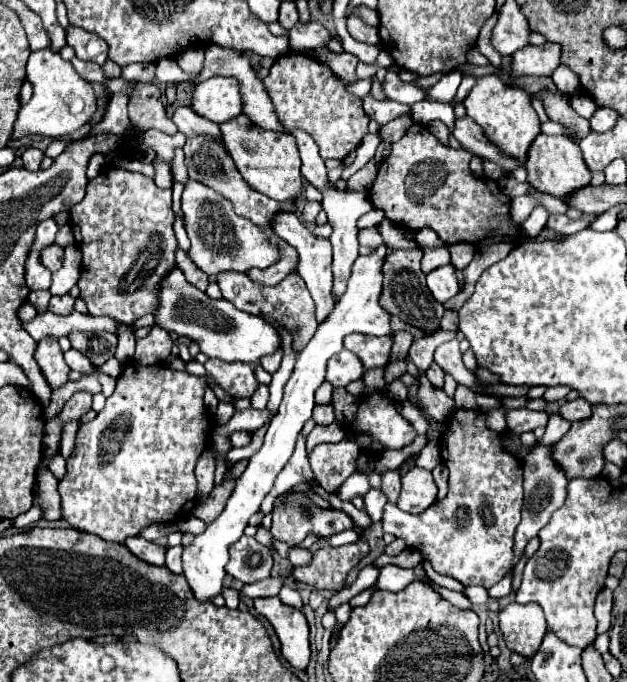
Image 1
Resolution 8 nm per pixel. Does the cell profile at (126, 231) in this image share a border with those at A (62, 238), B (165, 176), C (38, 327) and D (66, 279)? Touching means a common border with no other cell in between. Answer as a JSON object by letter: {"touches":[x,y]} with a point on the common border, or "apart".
{"A":{"touches":[72,232]},"B":{"touches":[159,186]},"C":{"touches":[104,315]},"D":{"touches":[80,261]}}

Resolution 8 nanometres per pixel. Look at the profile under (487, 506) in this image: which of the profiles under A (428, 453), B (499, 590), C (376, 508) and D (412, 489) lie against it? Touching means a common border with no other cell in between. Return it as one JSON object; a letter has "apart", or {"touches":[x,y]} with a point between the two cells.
{"A":{"touches":[439,452]},"B":{"touches":[500,580]},"C":{"touches":[383,511]},"D":{"touches":[412,512]}}

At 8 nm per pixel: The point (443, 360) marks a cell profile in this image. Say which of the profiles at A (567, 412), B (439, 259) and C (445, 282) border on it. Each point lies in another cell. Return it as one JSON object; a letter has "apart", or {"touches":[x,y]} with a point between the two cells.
{"A":"apart","B":"apart","C":"apart"}

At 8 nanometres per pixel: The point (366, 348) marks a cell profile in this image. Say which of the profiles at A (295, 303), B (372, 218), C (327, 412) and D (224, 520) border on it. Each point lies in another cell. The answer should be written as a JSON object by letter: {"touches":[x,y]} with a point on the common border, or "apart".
{"A":"apart","B":"apart","C":"apart","D":{"touches":[364,334]}}

